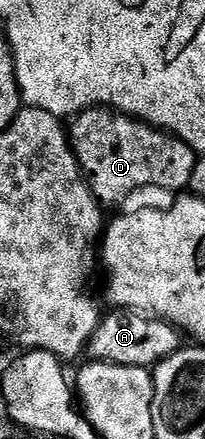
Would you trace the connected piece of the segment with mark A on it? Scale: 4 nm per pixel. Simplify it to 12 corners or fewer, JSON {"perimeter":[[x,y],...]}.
{"perimeter":[[116,308],[100,320],[91,361],[154,367],[181,347],[161,317]]}

